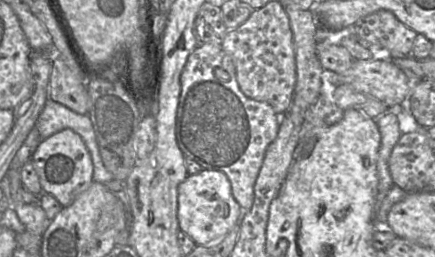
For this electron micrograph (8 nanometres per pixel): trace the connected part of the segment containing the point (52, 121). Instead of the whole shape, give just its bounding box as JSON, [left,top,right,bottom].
[34,100,115,184]

